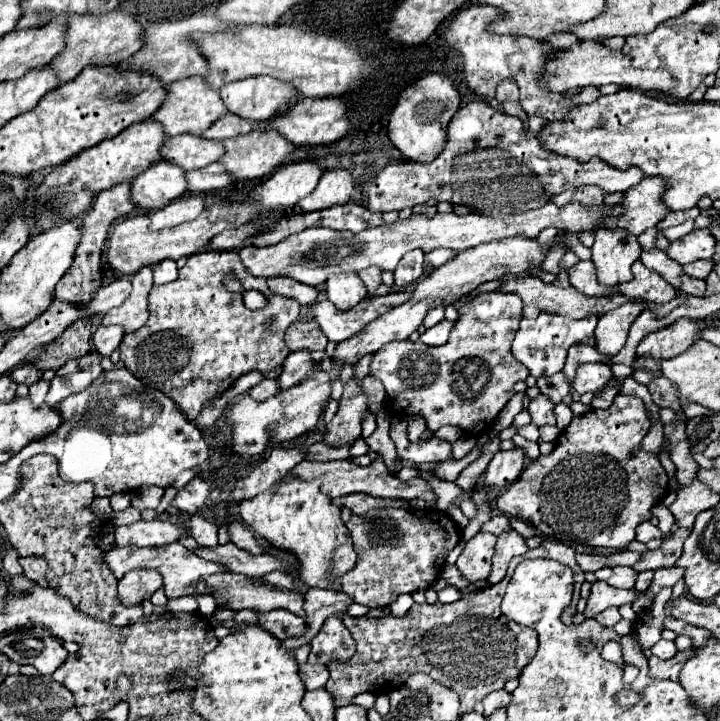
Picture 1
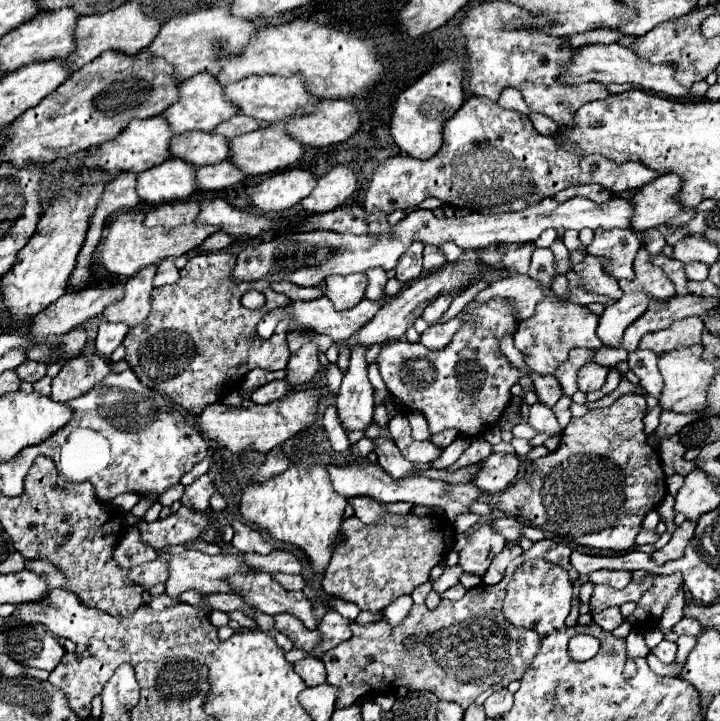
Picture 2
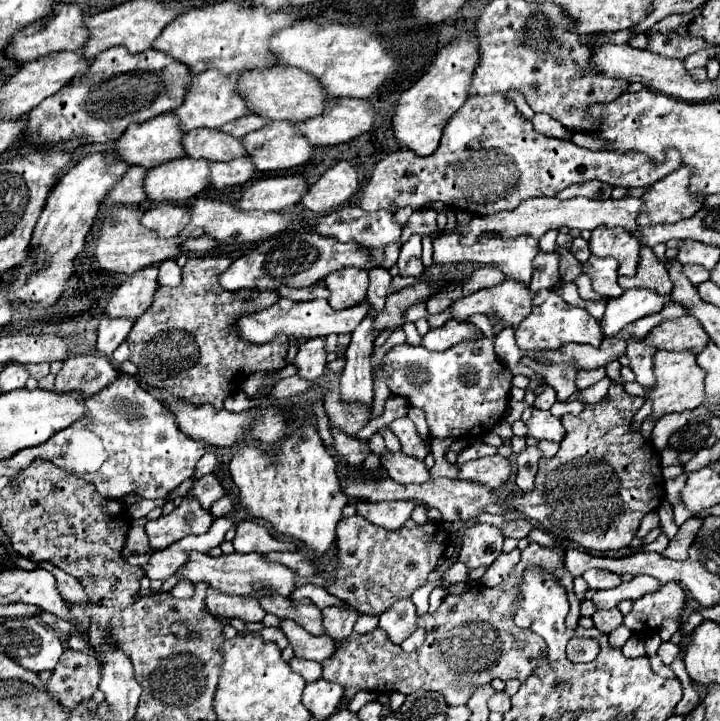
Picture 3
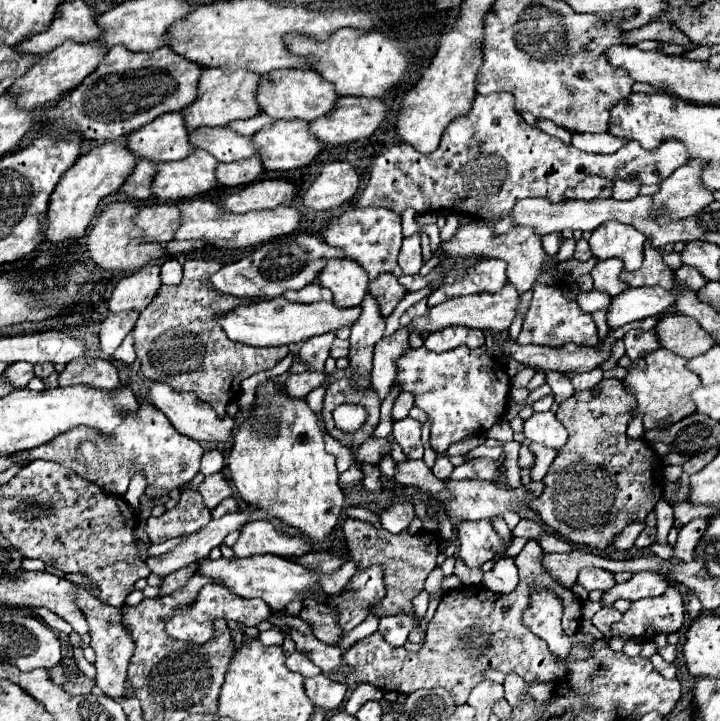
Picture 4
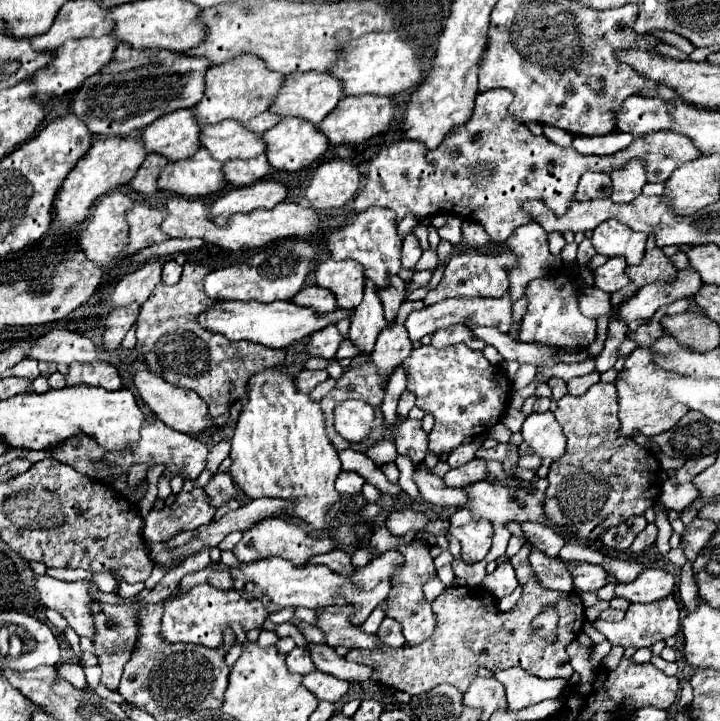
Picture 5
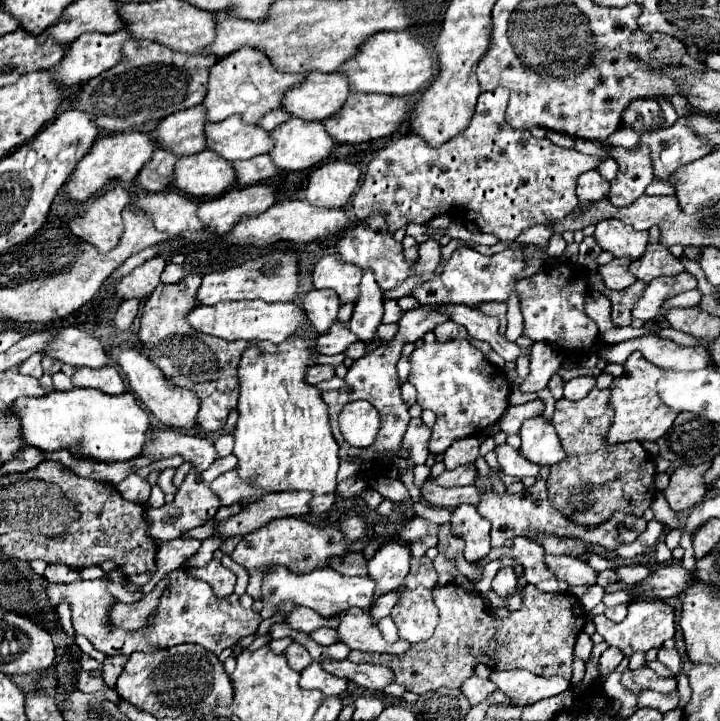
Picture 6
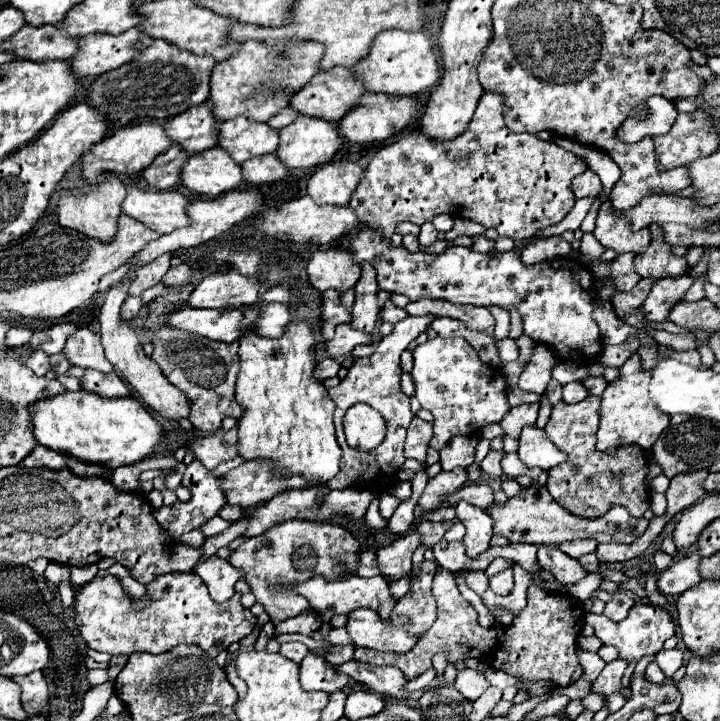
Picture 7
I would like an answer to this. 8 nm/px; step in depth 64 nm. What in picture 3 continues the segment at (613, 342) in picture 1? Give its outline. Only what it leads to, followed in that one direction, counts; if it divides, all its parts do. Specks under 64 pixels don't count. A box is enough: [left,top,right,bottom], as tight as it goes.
[600,288,670,336]

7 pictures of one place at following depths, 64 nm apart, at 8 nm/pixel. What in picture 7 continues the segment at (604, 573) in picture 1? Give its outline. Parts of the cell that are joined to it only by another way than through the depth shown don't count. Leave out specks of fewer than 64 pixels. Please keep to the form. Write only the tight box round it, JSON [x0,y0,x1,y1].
[538,544,586,584]

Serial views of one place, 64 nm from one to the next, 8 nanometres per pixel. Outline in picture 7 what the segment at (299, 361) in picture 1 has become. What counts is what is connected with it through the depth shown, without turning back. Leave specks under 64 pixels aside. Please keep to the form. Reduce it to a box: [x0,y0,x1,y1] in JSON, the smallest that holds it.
[326,324,374,356]

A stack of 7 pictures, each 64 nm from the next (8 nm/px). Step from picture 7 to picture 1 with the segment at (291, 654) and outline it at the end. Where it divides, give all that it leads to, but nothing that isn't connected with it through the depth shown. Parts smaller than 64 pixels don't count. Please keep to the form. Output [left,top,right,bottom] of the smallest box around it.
[300,662,330,690]

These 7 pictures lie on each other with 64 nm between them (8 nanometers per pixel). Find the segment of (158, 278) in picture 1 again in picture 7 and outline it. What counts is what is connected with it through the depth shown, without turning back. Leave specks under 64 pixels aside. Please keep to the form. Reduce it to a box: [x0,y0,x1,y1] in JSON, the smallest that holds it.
[162,264,192,288]

